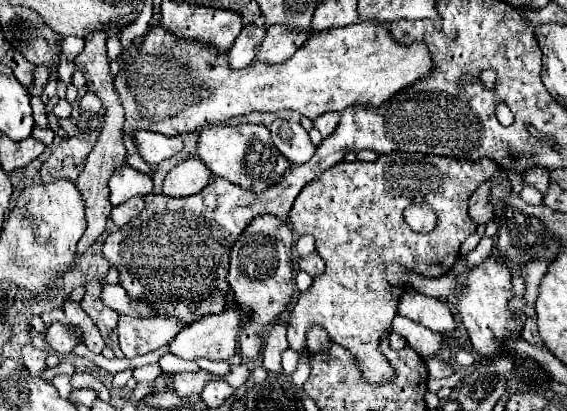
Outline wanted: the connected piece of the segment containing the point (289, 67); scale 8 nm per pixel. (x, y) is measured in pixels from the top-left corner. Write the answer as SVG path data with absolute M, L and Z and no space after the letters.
M371 20L313 34L289 60L273 66L253 62L243 70L231 70L227 66L227 54L217 54L215 48L207 48L205 44L199 42L177 40L177 38L173 40L173 36L165 32L159 24L145 32L141 50L131 46L127 52L119 56L123 56L125 68L115 76L115 86L119 92L119 100L125 108L123 130L127 136L133 136L139 130L177 136L185 132L195 132L201 126L205 126L205 122L223 124L233 116L243 116L253 110L259 112L297 110L303 116L315 120L325 112L343 112L347 106L353 104L381 106L385 100L393 98L403 88L413 86L415 80L423 80L433 66L425 42L401 44L393 38L387 24L371 22Z

